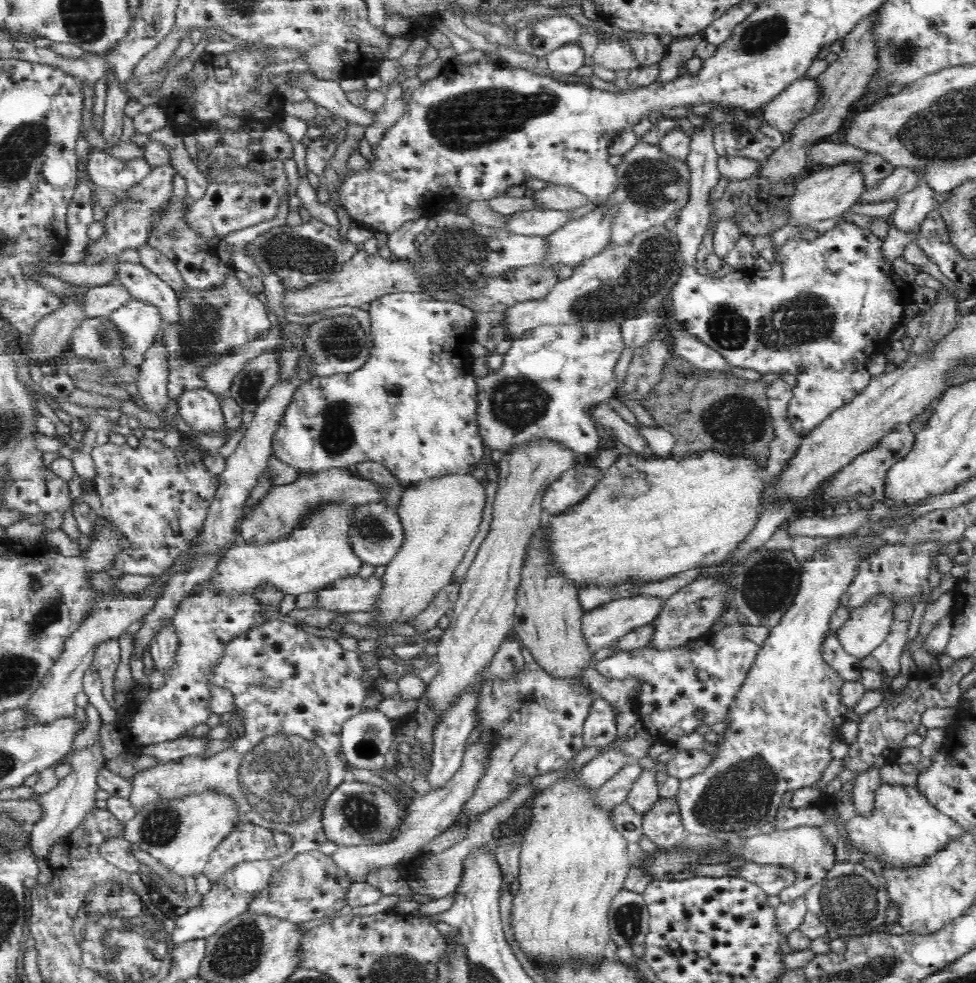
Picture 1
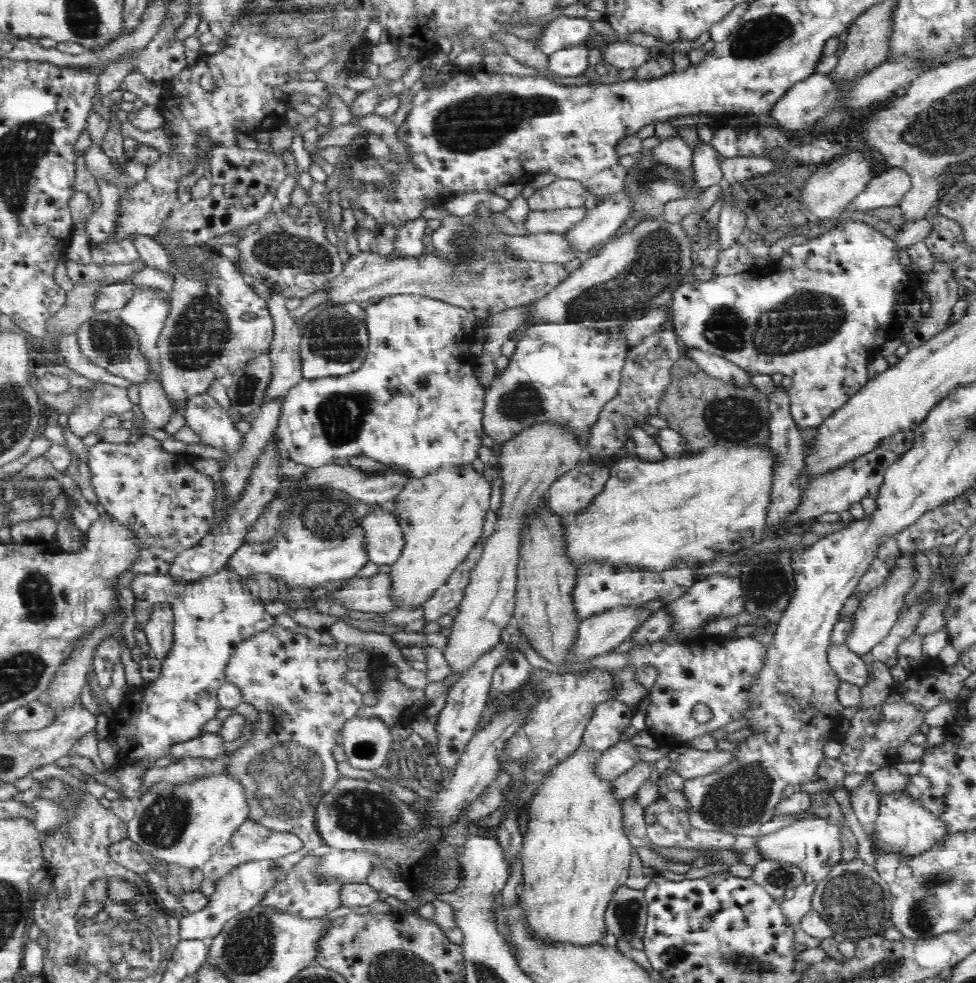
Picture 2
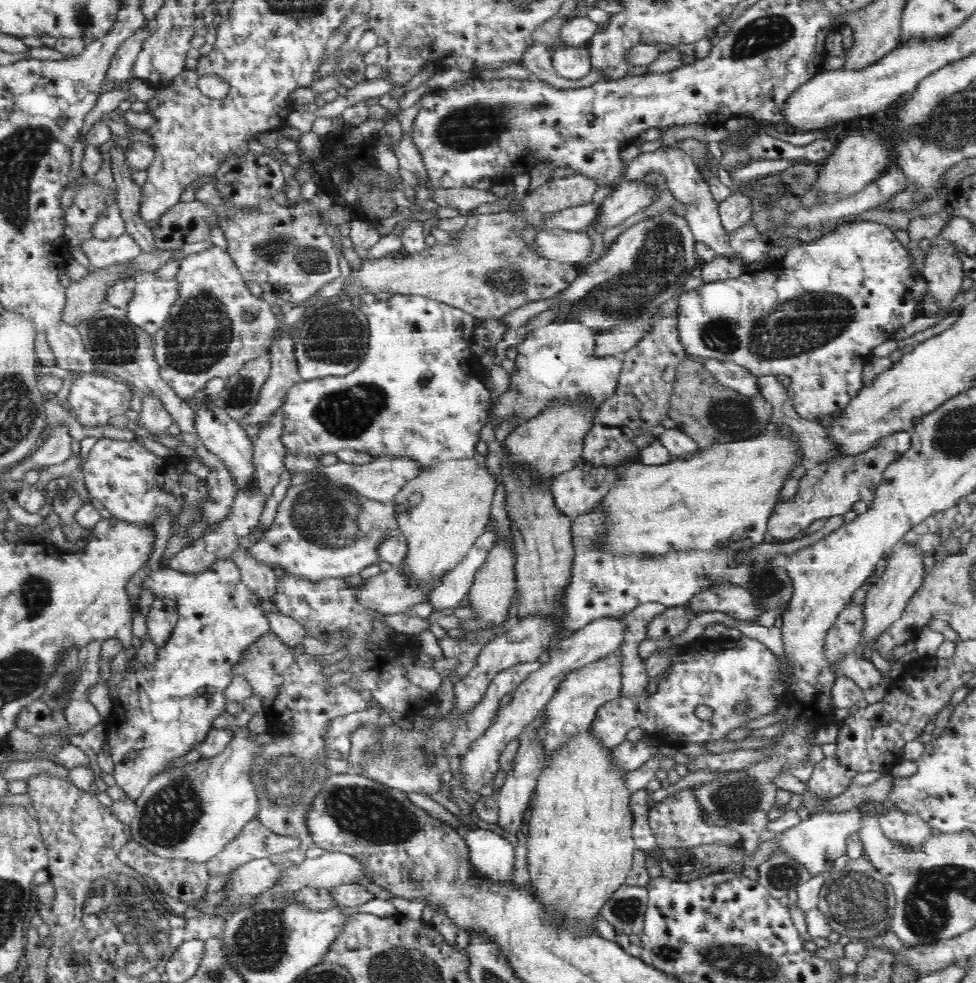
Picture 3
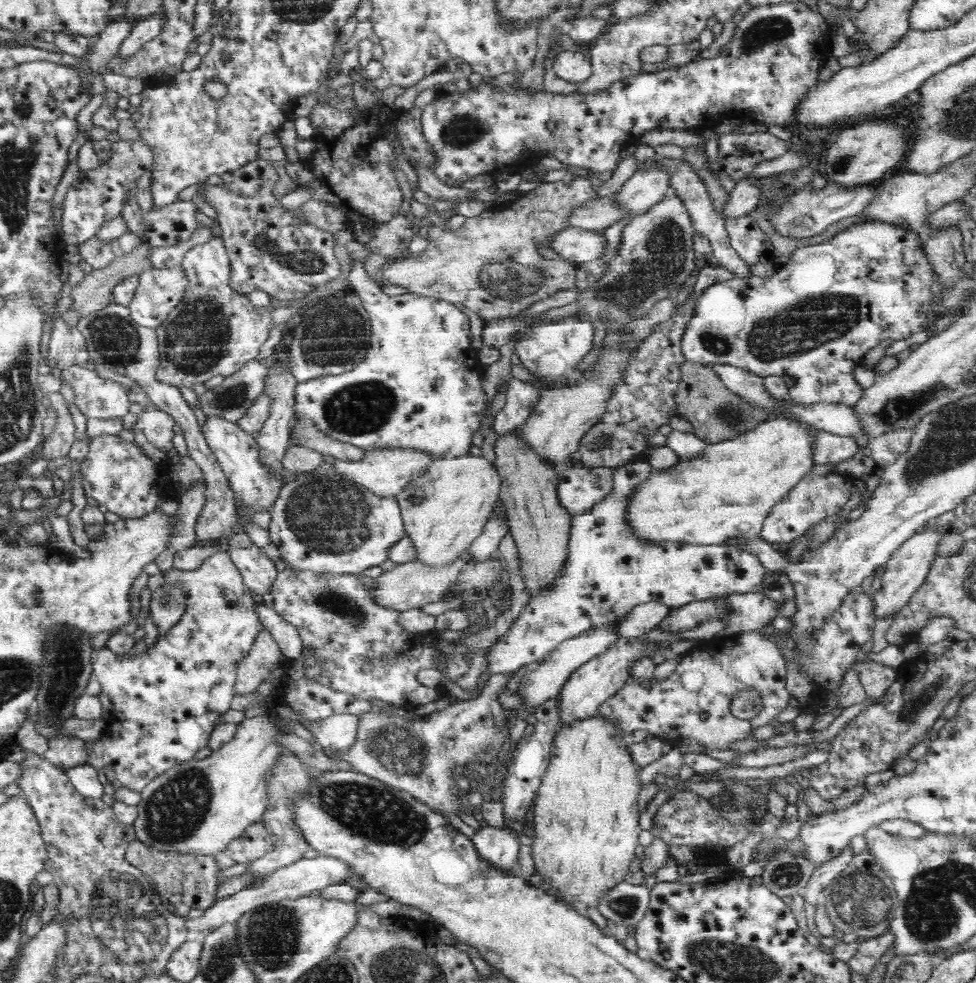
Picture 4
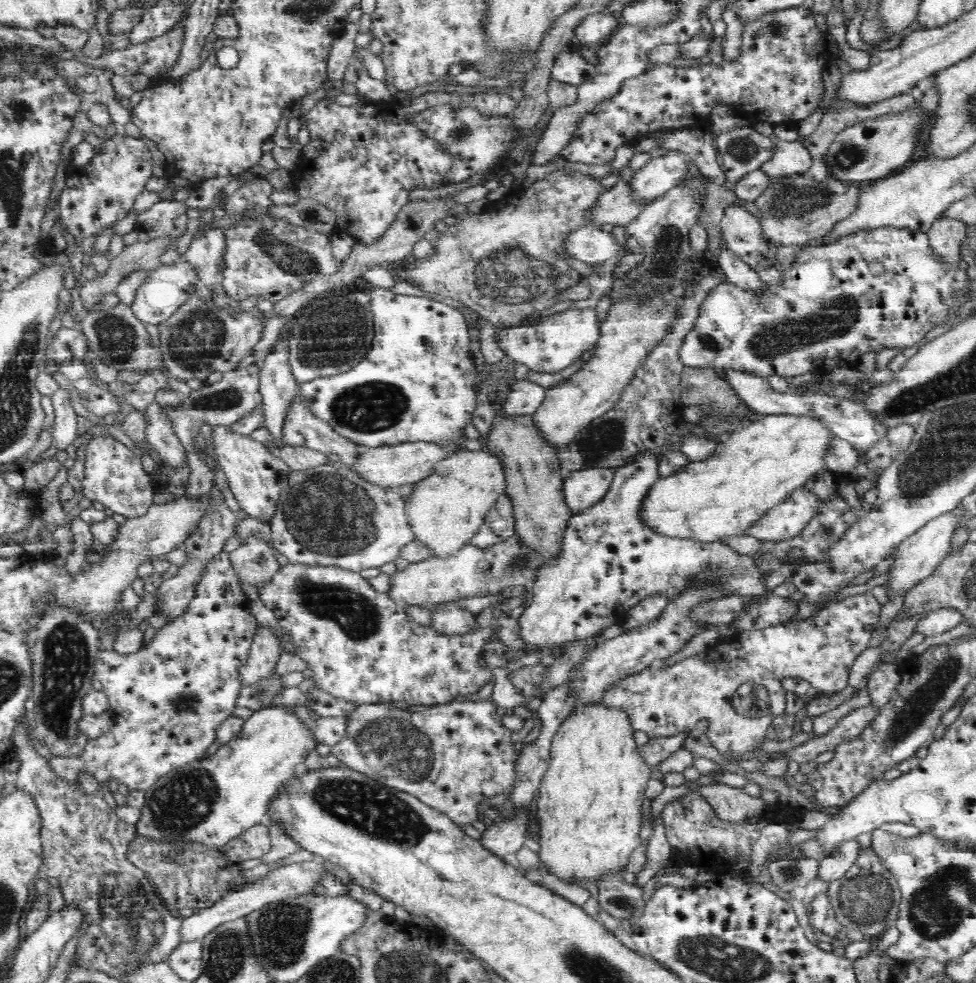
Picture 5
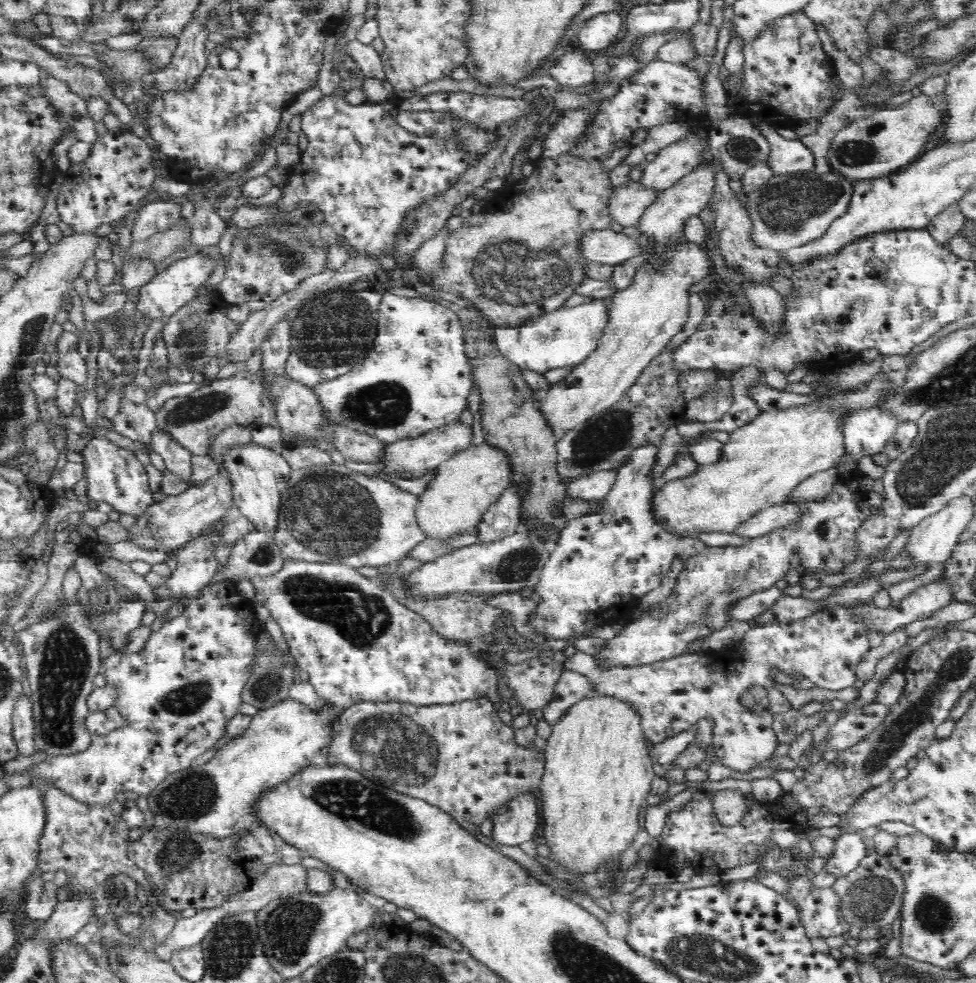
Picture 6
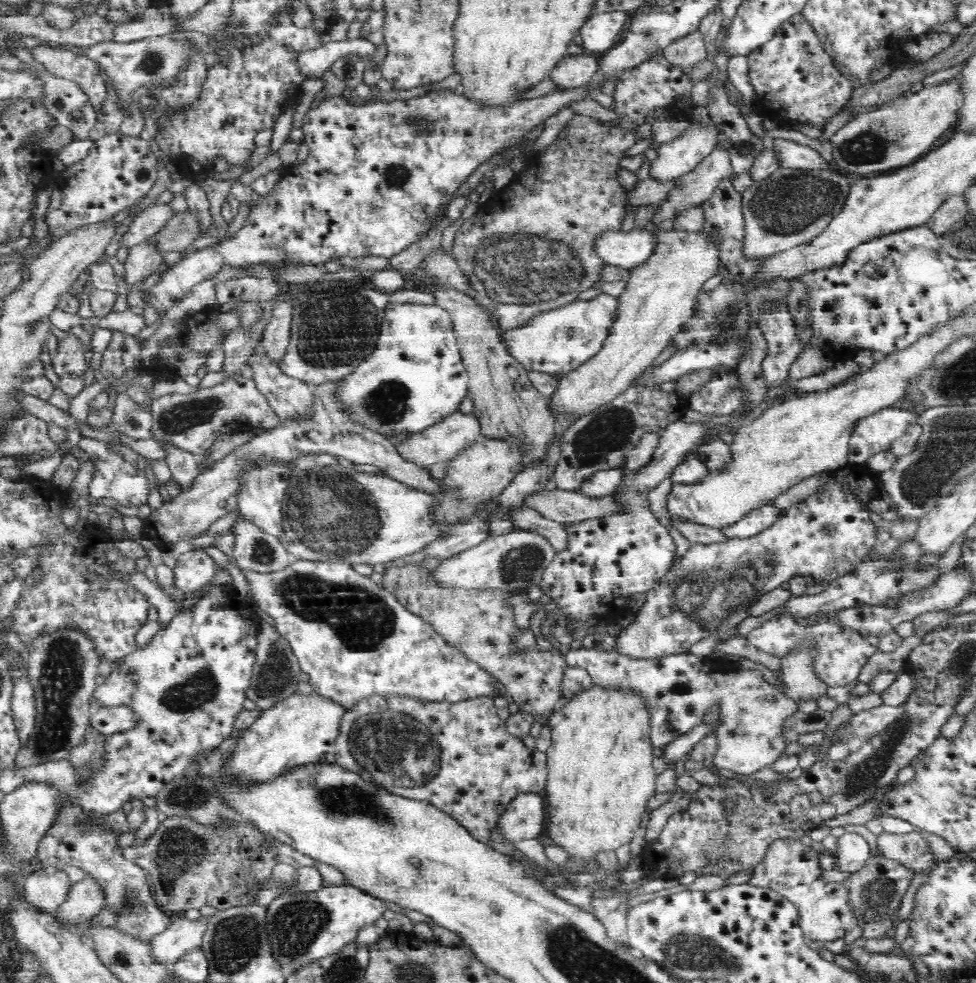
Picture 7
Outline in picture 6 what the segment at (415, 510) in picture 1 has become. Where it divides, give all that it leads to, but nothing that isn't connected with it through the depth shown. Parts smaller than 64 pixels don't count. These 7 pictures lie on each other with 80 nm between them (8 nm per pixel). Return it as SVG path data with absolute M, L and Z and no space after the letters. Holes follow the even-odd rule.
M470 445L437 466L434 478L420 494L418 520L428 538L447 539L478 525L488 507L511 485L514 469L504 449L496 445Z

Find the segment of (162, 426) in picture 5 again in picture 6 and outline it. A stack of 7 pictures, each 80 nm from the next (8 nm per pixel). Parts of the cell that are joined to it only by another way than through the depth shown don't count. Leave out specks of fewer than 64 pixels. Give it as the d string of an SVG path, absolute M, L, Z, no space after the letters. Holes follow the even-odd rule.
M158 429L154 431L151 440L152 448L160 454L166 469L184 482L190 484L192 478L192 456L190 451L182 448L173 438Z

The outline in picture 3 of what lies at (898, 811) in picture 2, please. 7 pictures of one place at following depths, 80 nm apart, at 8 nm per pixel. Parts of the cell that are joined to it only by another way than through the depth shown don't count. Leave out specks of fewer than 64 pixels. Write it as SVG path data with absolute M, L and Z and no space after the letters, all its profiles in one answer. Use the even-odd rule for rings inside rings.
M890 810L879 819L882 832L891 840L905 844L905 846L918 847L924 844L934 832L915 814L901 814L897 810Z

